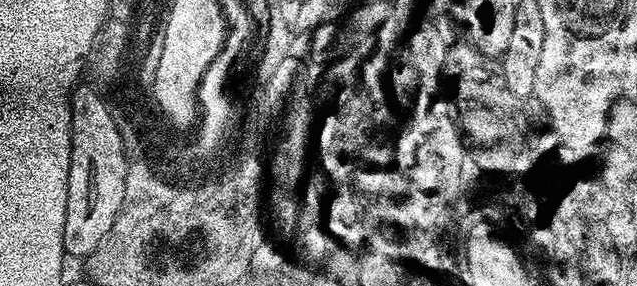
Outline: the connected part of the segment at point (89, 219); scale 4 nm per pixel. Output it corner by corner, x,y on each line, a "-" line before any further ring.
90,88
71,97
76,101
77,115
69,205
67,218
63,222
63,246
70,257
88,258
97,249
99,242
103,242
123,206
128,169
122,168
124,146
116,122
112,115
106,115
94,90

